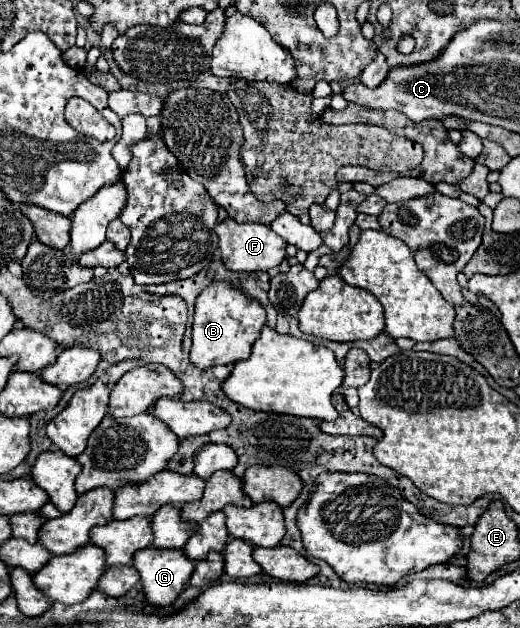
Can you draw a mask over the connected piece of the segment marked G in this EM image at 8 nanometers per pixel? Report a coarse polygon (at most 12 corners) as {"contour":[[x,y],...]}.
{"contour":[[181,549],[137,551],[147,603],[173,605],[195,563]]}

